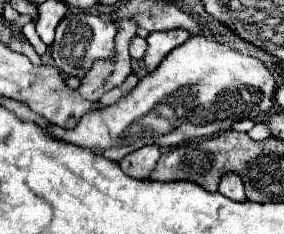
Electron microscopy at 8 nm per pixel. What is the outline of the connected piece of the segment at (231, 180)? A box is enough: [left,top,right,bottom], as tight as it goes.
[219,175,247,201]

